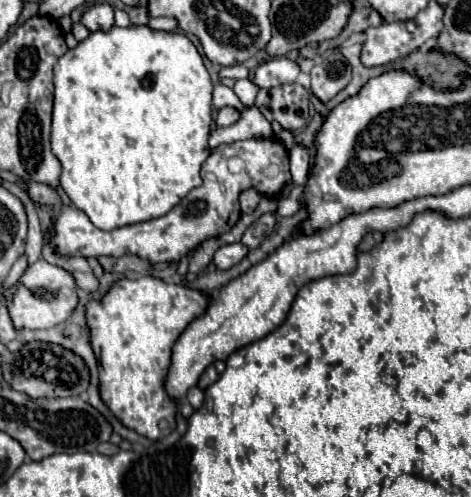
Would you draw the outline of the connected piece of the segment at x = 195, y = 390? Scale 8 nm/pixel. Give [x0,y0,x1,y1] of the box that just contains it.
[186,386,204,411]

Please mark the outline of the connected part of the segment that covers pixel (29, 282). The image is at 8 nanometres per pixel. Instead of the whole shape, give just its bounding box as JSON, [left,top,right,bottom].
[2,259,78,329]

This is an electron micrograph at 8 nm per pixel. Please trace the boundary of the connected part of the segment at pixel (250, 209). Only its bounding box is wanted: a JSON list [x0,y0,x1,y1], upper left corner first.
[240,191,262,215]

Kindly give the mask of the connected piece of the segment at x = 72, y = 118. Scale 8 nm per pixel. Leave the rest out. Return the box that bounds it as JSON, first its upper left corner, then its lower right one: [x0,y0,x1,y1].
[50,25,213,231]

